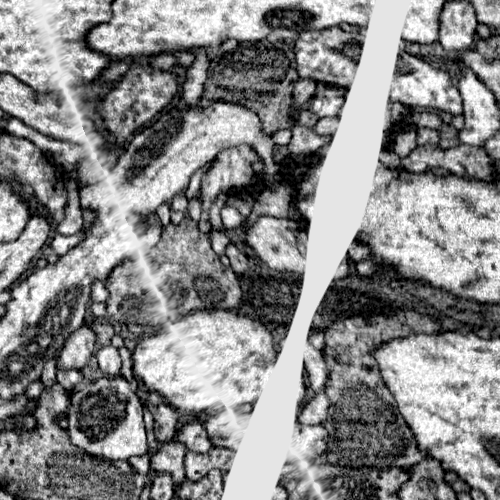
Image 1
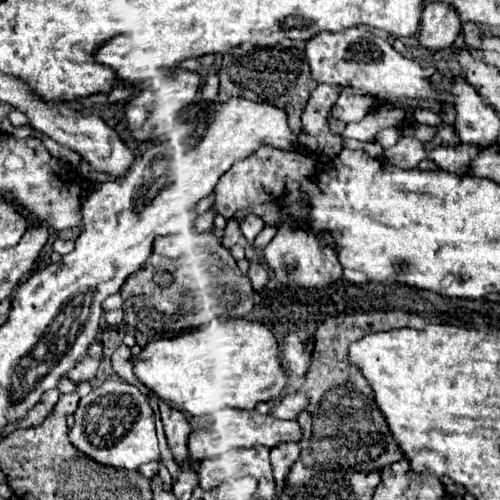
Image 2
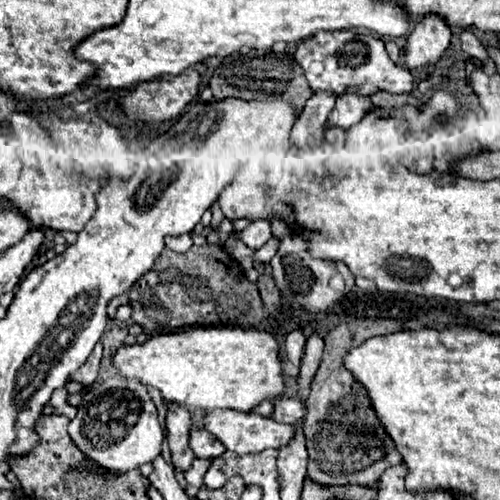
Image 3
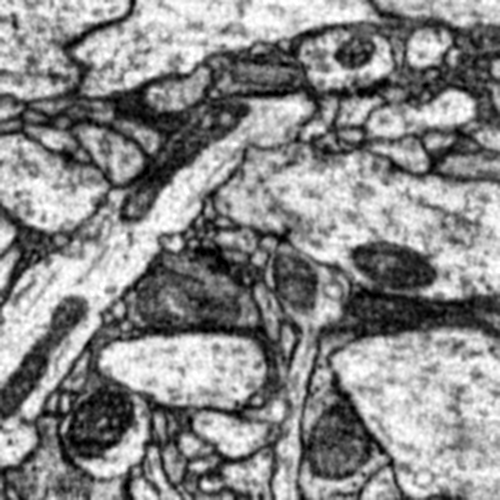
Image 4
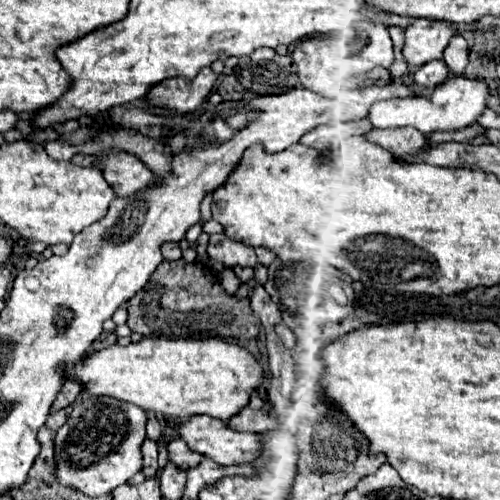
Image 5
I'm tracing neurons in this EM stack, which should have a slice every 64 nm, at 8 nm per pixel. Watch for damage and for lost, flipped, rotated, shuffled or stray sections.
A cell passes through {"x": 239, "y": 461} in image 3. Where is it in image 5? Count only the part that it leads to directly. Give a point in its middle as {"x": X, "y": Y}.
{"x": 255, "y": 499}

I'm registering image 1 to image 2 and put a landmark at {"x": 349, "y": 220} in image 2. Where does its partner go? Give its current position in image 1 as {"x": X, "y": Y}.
{"x": 368, "y": 225}

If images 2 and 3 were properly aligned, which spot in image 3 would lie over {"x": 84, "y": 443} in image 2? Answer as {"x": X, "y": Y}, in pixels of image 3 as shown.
{"x": 89, "y": 438}

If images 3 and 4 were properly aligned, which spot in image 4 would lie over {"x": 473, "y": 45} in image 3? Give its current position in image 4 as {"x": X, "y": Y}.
{"x": 479, "y": 45}

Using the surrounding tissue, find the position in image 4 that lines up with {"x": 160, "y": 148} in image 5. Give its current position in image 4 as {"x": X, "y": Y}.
{"x": 161, "y": 141}

